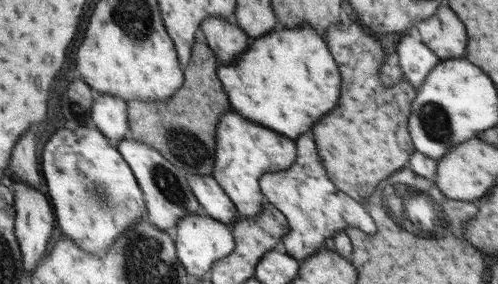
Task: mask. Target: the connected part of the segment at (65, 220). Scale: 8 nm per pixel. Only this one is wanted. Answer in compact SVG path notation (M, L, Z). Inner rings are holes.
M95 127L64 128L58 130L42 150L42 174L63 237L88 248L92 254L104 254L118 234L148 216L135 173L108 139Z

